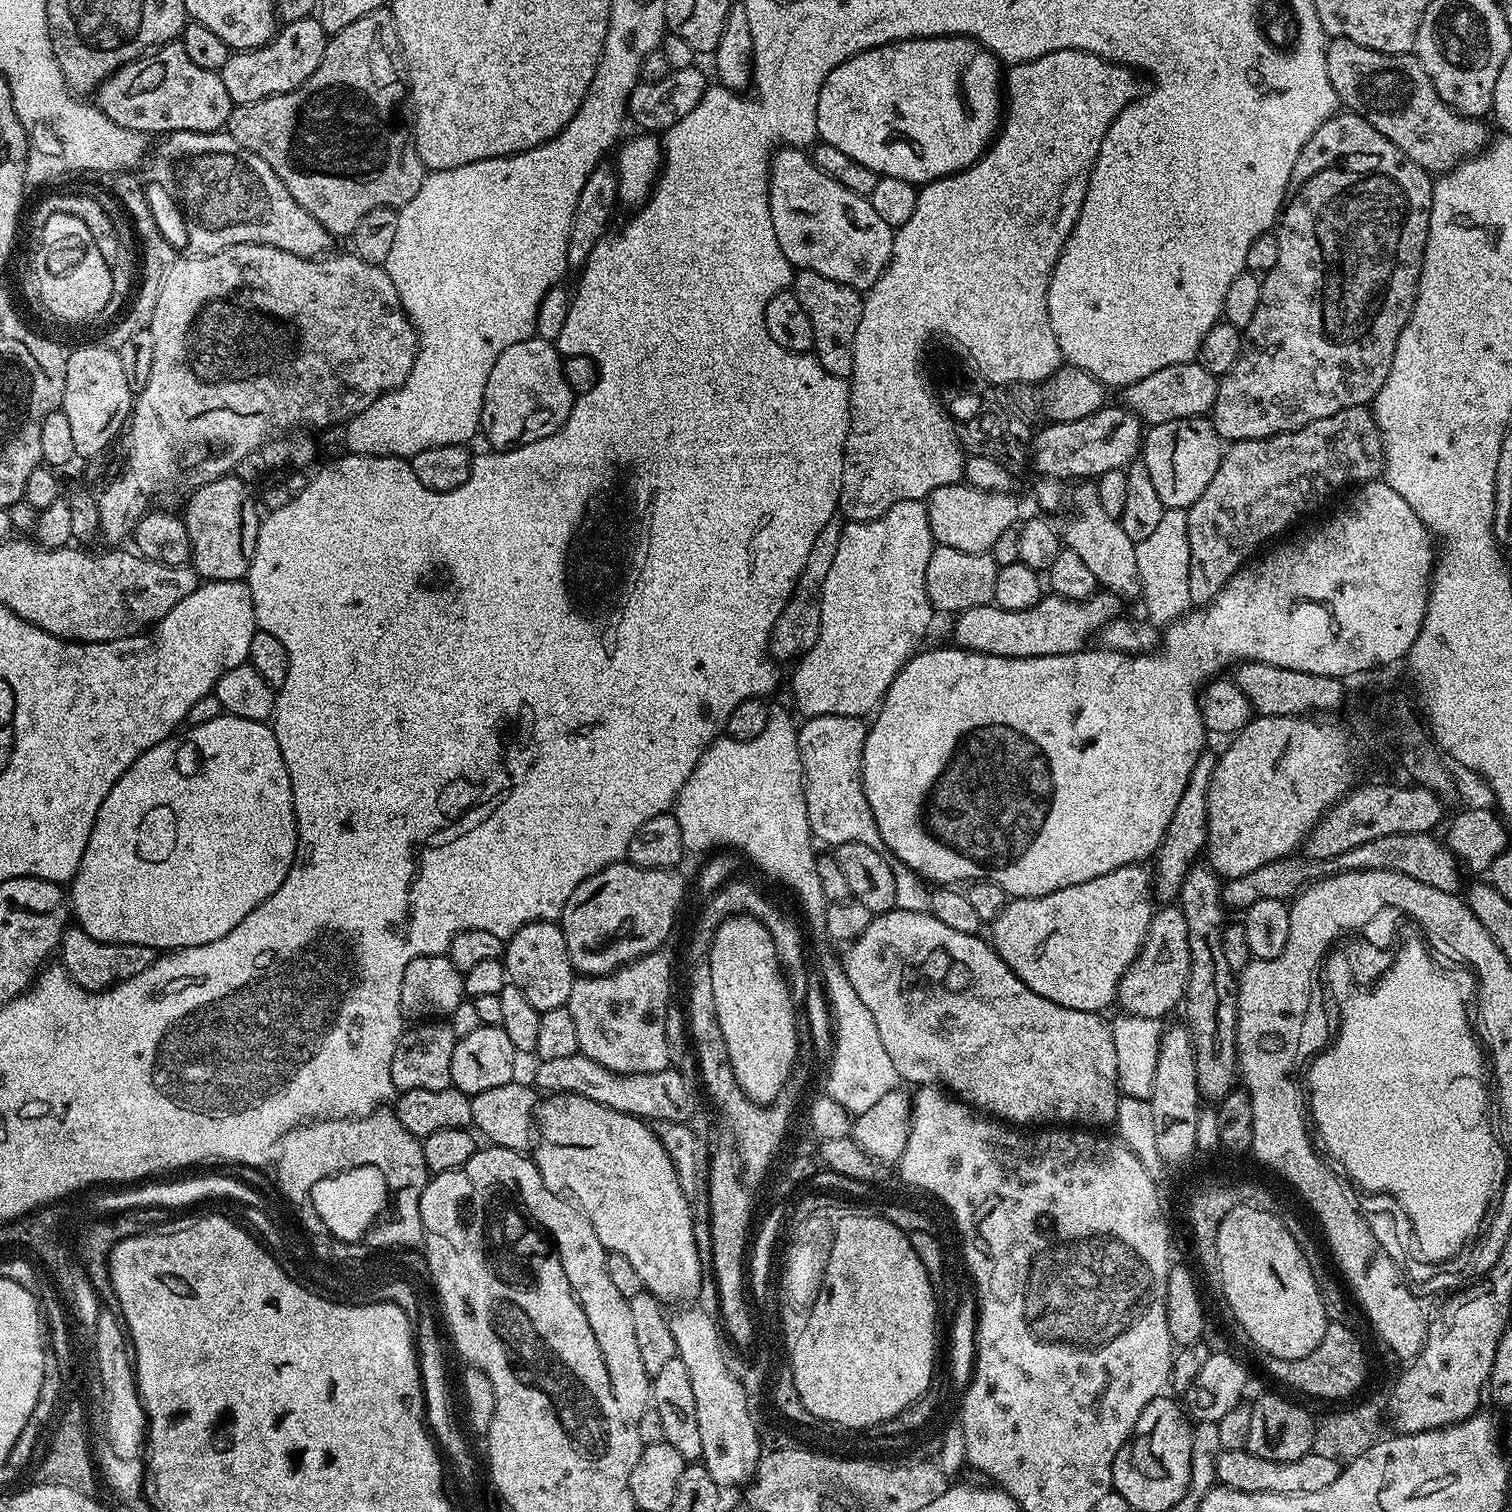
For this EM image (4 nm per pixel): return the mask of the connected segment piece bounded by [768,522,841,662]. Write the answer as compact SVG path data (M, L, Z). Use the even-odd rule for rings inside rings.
M833 522L826 525L822 530L822 534L818 534L818 538L814 538L814 546L810 550L810 558L806 558L806 566L798 578L796 588L786 602L778 622L772 627L772 636L768 639L768 651L772 659L777 662L792 659L792 661L795 661L797 658L807 654L814 646L814 642L818 642L818 634L822 626L820 584L826 578L826 573L830 571L830 566L834 562L834 554L838 554L840 530L841 525Z

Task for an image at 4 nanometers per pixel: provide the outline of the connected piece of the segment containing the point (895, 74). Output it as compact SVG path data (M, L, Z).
M935 36L917 40L895 40L892 44L883 44L880 48L871 48L851 56L842 66L830 70L822 90L818 94L818 130L817 137L830 146L838 146L842 154L862 162L879 177L902 178L906 182L923 186L940 179L941 176L952 176L976 163L988 151L1002 123L1002 64L987 48L970 36Z

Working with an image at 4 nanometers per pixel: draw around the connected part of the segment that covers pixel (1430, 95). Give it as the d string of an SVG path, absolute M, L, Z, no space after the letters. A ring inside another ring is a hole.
M1334 36L1329 39L1326 50L1326 74L1330 74L1330 86L1334 86L1337 101L1343 107L1345 104L1349 113L1370 122L1370 126L1374 126L1378 134L1394 142L1398 150L1402 150L1419 168L1429 174L1451 172L1468 157L1483 152L1489 143L1488 128L1483 124L1485 121L1454 111L1438 94L1434 82L1415 55L1387 56L1384 52L1358 46L1358 42L1350 42L1350 38Z

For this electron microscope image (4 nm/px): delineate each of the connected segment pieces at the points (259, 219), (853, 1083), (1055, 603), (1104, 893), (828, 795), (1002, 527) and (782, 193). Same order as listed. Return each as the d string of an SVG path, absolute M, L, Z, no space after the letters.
M226 130L219 132L170 132L163 137L164 140L155 148L150 156L152 168L160 172L160 176L172 187L180 208L184 211L184 232L188 235L189 253L198 256L213 256L222 250L226 250L235 244L265 244L274 246L278 250L286 250L295 256L307 256L319 258L329 251L328 248L334 244L334 238L286 190L286 186L246 146L238 146L234 138Z
M824 960L820 964L820 972L824 975L822 985L834 1025L834 1043L830 1051L832 1065L828 1068L826 1092L848 1113L859 1114L870 1110L874 1102L879 1102L890 1094L890 1090L898 1087L894 1062L890 1062L890 1054L886 1054L886 1046L882 1046L874 1014L866 1010L854 986L850 986L850 978L846 978L843 967L837 961L835 964L832 960Z
M1098 590L1087 600L1067 600L1055 594L1041 595L1040 601L1030 610L1015 612L1002 610L995 603L971 608L955 617L956 625L952 628L951 643L957 648L967 648L969 652L989 652L991 656L1061 656L1071 652L1081 651L1089 643L1088 639L1095 637L1104 628L1121 615L1121 597L1107 590Z
M1127 864L1110 874L1090 878L1090 882L1078 882L1062 890L1054 890L1045 896L1021 896L1012 898L991 921L990 943L996 952L1022 978L1022 982L1034 994L1058 1002L1070 1010L1103 1013L1108 1003L1116 1000L1120 979L1140 952L1154 911L1154 880L1144 866Z
M850 715L812 716L805 719L797 729L807 820L813 837L819 843L822 841L828 844L830 848L846 842L857 842L879 852L886 850L878 824L866 802L864 784L861 782L861 760L868 729L861 717Z
M967 482L938 486L926 498L933 541L939 546L950 546L966 554L991 553L994 541L1021 519L1014 497L1012 492L984 492Z
M787 146L781 147L773 159L768 197L774 235L778 237L778 246L782 246L782 254L786 254L793 269L817 272L857 290L870 289L874 282L878 282L892 257L894 230L886 222L882 222L882 218L878 218L869 197L854 194L854 190L846 190L842 182L834 182L834 178L825 174L805 149Z

